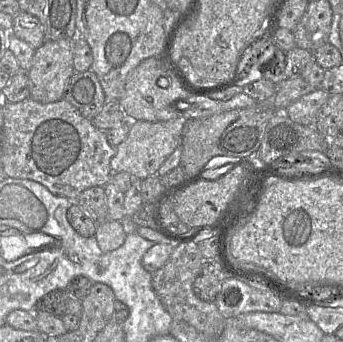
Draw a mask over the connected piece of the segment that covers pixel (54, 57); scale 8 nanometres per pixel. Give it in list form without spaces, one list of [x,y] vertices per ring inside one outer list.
[[[45,41],[35,49],[27,72],[30,98],[47,104],[62,100],[67,83],[75,72],[74,41]]]

